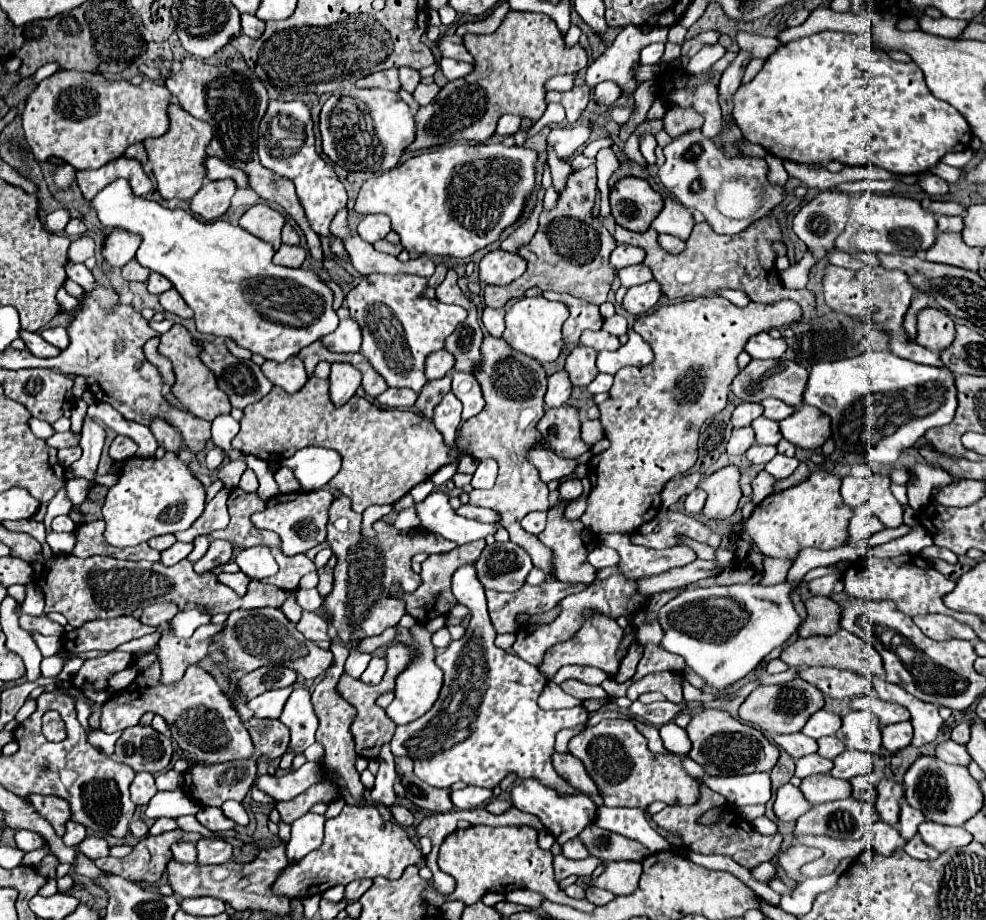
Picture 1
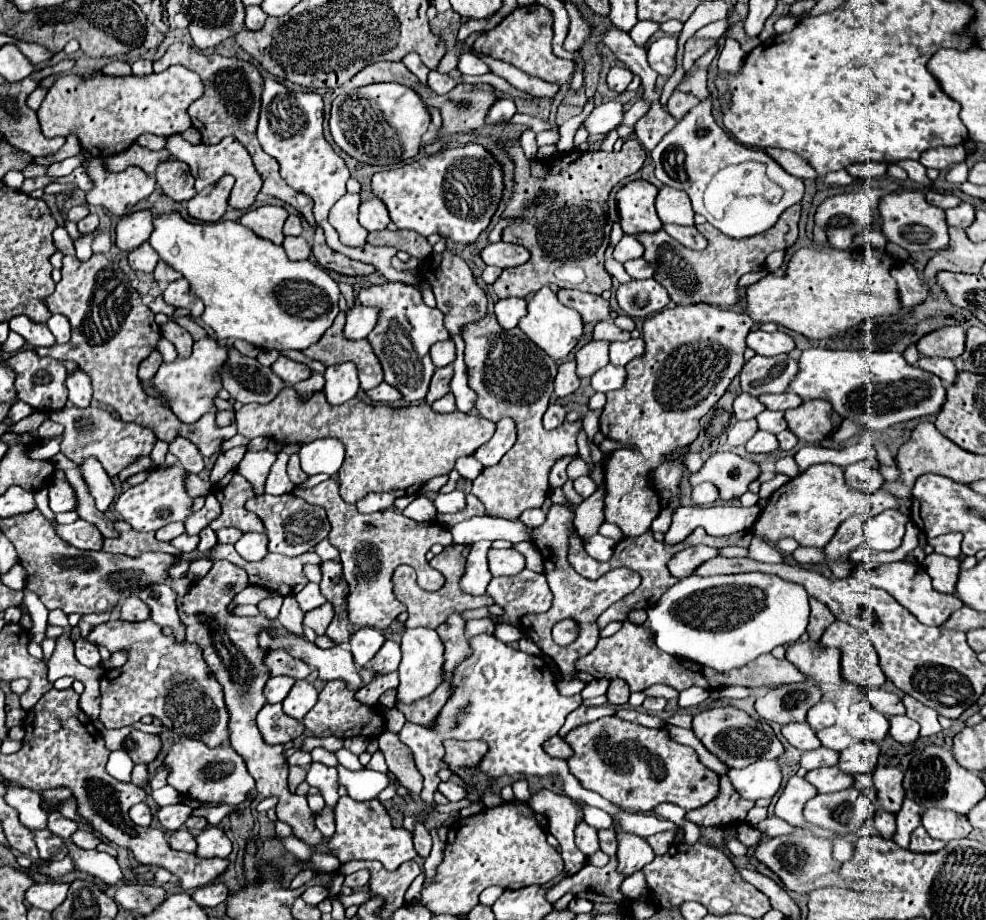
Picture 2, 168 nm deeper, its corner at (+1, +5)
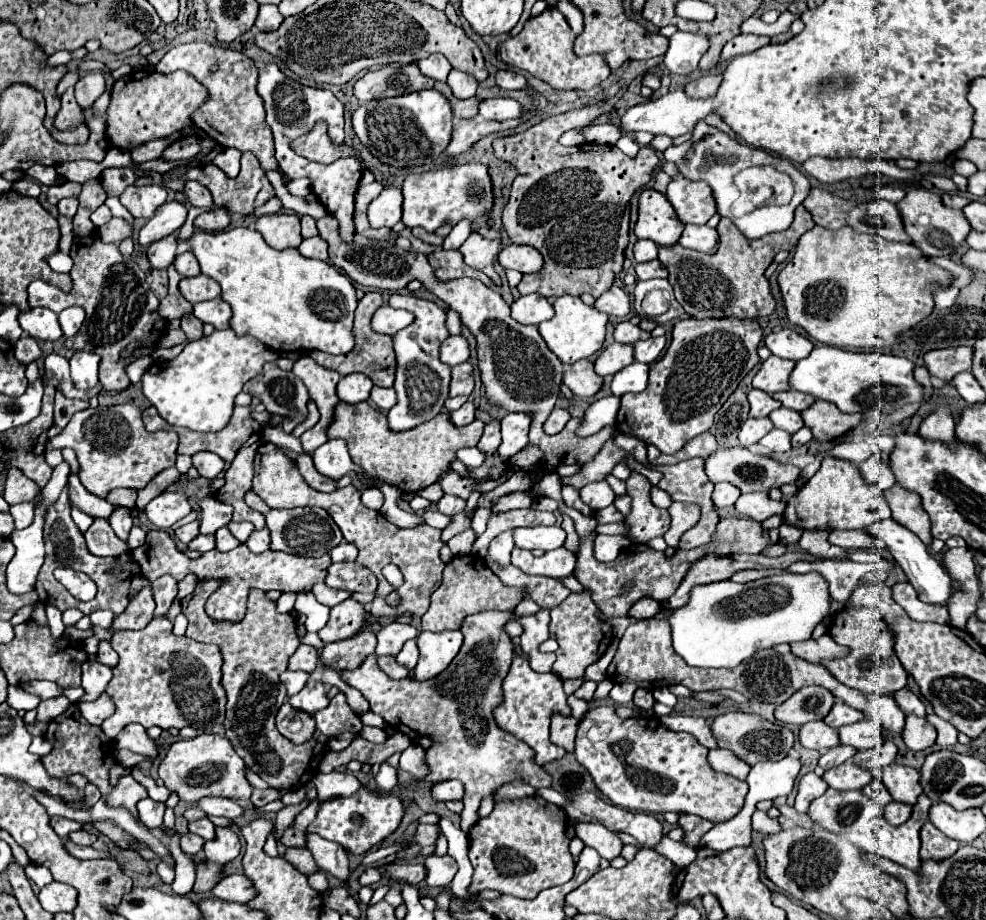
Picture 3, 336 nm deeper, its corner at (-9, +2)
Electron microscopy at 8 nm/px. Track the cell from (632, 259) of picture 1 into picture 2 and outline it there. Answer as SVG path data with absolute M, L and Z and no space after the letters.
M623 236L621 242L615 246L613 256L619 262L627 262L627 260L633 260L633 258L641 258L643 256L643 246L641 246L641 242L635 236Z

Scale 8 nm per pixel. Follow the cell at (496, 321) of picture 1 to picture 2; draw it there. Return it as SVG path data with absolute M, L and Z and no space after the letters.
M505 298L495 304L497 320L505 330L511 330L519 324L519 320L527 314L527 300L525 298Z

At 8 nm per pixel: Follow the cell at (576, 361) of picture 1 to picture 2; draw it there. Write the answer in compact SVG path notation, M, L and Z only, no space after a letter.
M589 342L585 344L577 354L577 374L583 376L593 376L597 370L601 370L609 362L609 342Z

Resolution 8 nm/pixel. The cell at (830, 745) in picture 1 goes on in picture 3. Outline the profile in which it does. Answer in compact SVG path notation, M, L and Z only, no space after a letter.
M859 721L853 725L845 725L839 729L839 739L843 745L851 745L857 751L871 749L881 743L881 727L875 721Z

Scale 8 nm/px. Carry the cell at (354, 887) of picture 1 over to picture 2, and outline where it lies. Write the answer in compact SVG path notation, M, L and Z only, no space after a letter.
M357 870L345 878L345 886L353 888L353 890L367 886L367 882L369 882L369 870Z

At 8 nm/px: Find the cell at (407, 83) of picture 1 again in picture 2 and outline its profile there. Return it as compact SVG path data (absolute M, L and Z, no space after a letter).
M411 52L411 54L407 54L405 58L403 58L403 64L423 82L423 84L427 84L427 74L429 74L429 68L421 62L421 58L419 58L419 54L415 54L415 52Z

